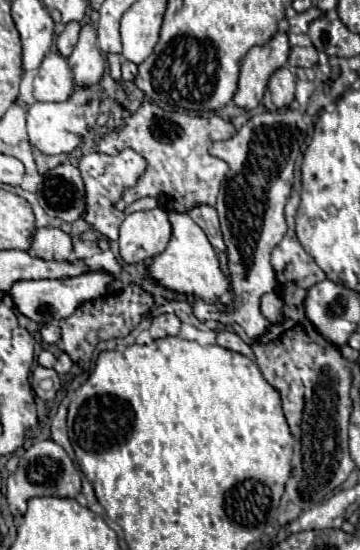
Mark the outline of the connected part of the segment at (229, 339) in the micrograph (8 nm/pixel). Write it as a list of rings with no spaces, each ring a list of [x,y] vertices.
[[[221,331],[219,337],[217,337],[217,343],[229,351],[235,351],[235,353],[241,353],[249,359],[255,359],[253,357],[253,349],[237,335],[237,333],[231,333],[231,331]]]

